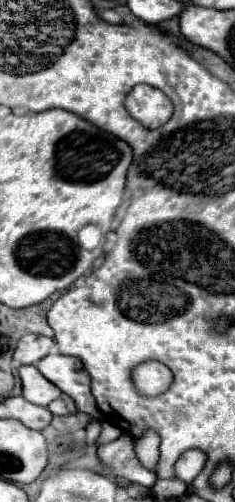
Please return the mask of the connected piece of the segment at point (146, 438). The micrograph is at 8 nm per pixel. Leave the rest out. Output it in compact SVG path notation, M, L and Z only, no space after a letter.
M148 429L140 437L132 437L132 441L134 441L134 451L136 451L136 457L140 459L140 463L154 471L154 465L158 461L158 445L160 445L158 433Z

